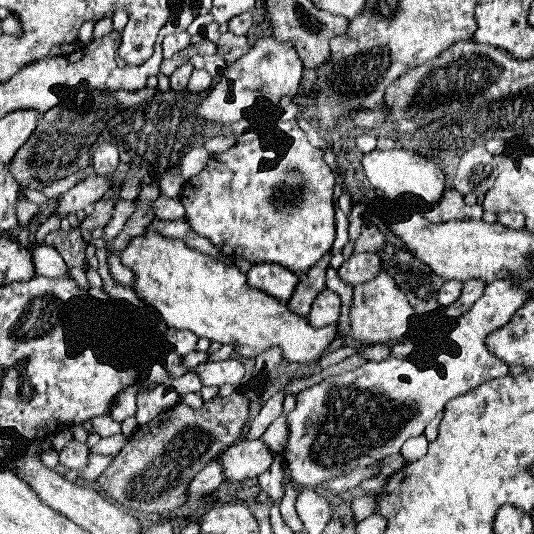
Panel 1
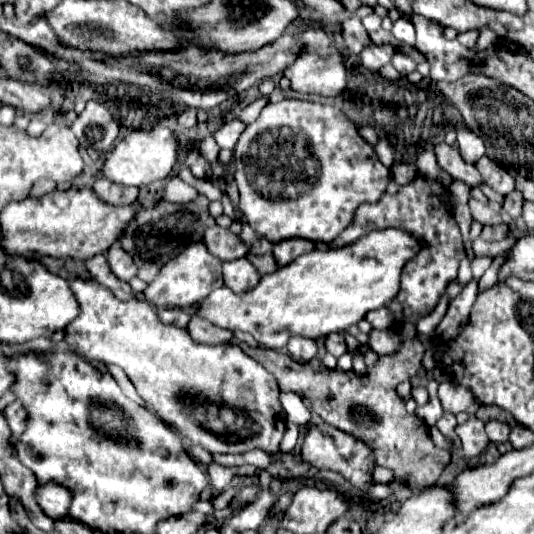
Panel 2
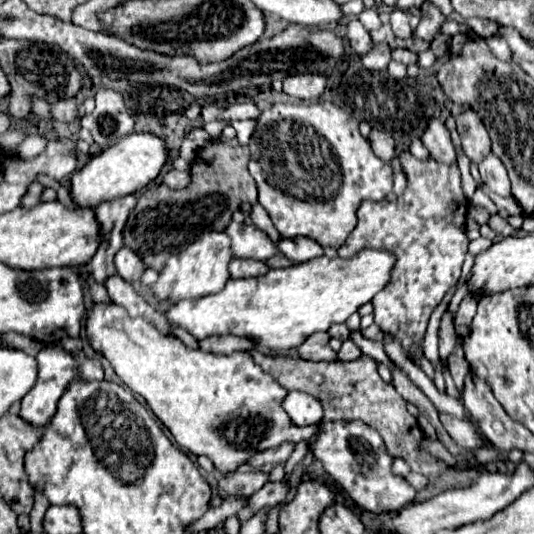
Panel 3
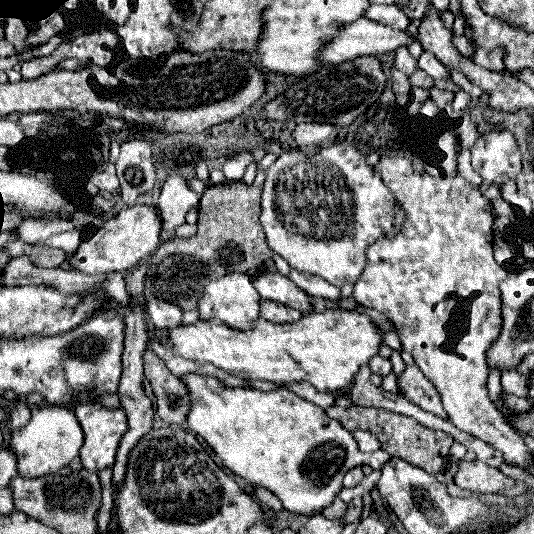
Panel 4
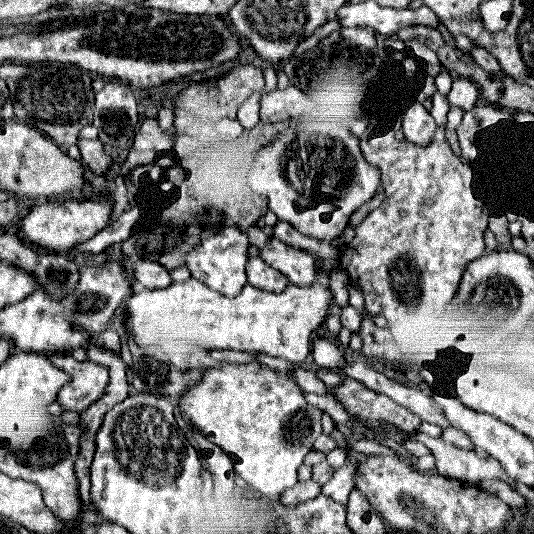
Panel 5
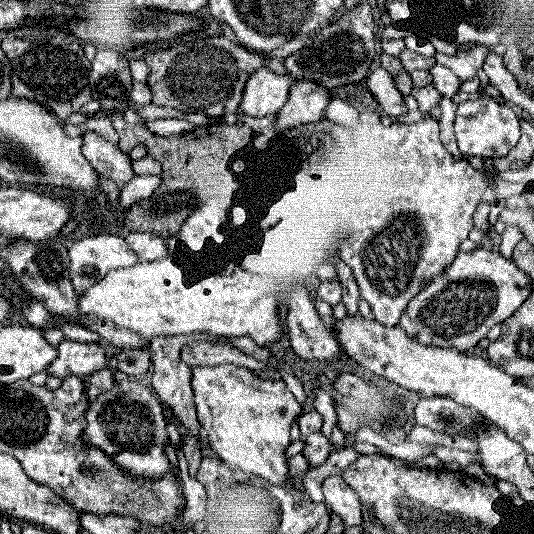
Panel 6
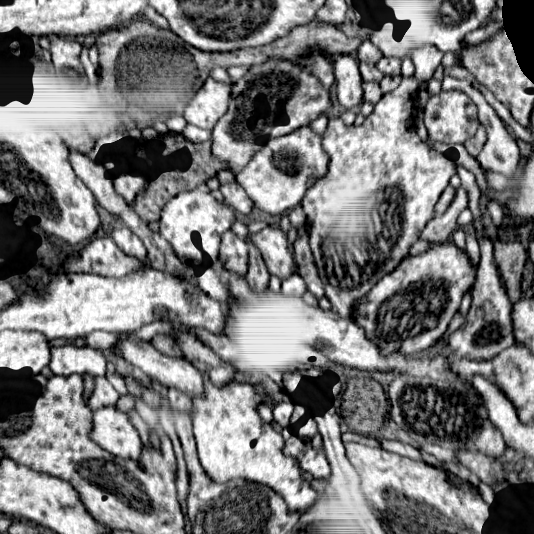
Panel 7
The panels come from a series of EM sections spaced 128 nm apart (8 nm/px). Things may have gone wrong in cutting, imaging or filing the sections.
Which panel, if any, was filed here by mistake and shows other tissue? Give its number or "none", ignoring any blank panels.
none

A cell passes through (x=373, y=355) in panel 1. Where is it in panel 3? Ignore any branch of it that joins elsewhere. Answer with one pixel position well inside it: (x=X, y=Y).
(x=223, y=345)

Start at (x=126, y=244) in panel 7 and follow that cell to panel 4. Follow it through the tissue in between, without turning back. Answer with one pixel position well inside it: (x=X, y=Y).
(x=165, y=316)

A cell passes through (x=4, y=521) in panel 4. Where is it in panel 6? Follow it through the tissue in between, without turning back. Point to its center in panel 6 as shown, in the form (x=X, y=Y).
(x=1, y=476)

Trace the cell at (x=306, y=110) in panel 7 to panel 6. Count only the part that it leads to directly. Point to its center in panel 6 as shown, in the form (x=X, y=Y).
(x=309, y=102)

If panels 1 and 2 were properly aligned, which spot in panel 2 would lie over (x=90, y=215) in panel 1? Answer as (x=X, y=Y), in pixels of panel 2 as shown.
(x=479, y=204)

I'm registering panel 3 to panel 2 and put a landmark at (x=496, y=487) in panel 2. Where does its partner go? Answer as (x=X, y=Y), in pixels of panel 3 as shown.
(x=505, y=501)

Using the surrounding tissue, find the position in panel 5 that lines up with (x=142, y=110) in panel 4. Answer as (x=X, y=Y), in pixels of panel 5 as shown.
(x=128, y=64)

